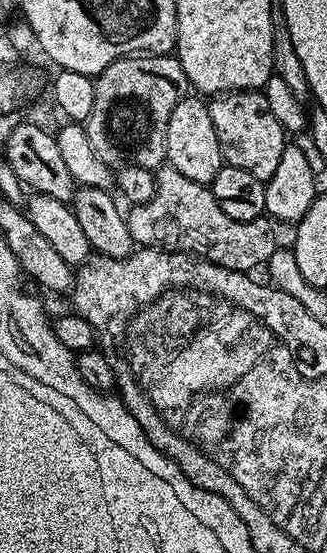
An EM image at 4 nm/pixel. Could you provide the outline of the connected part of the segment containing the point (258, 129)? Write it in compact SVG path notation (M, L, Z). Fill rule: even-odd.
M227 91L208 100L211 125L219 137L221 158L230 167L247 169L251 177L269 179L278 168L279 159L287 144L287 132L271 113L267 97L260 91Z

